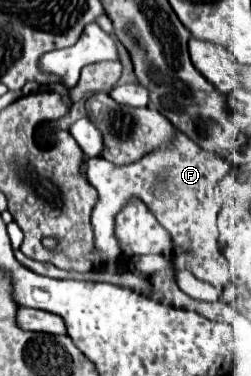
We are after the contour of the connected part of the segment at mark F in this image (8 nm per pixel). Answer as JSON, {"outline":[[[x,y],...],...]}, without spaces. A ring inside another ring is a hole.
{"outline":[[[177,131],[177,139],[173,141],[173,147],[171,149],[165,149],[163,153],[161,151],[155,151],[155,153],[149,153],[147,157],[131,163],[131,165],[111,165],[107,159],[89,159],[87,161],[87,179],[89,183],[97,189],[99,193],[99,201],[93,209],[93,215],[91,215],[91,223],[93,223],[93,229],[95,229],[95,245],[99,247],[99,255],[103,261],[113,261],[119,255],[119,243],[117,243],[117,237],[115,237],[115,215],[129,203],[129,199],[133,197],[139,197],[147,209],[155,215],[155,219],[171,233],[173,237],[173,249],[170,254],[167,256],[169,259],[169,269],[163,271],[163,273],[155,273],[149,281],[155,289],[155,295],[149,295],[161,303],[169,303],[173,307],[183,307],[183,309],[191,309],[191,311],[197,311],[201,313],[203,317],[207,319],[213,319],[213,321],[233,321],[233,307],[223,303],[223,301],[217,301],[217,303],[201,303],[201,301],[195,301],[191,299],[189,295],[185,295],[177,283],[175,283],[175,271],[179,267],[184,267],[189,269],[192,274],[199,279],[199,281],[205,281],[217,289],[223,289],[229,285],[231,281],[231,269],[229,269],[229,261],[227,257],[223,255],[223,251],[219,249],[219,245],[215,243],[215,251],[199,251],[199,230],[193,230],[197,227],[197,217],[201,217],[201,211],[205,209],[205,203],[211,201],[211,193],[217,193],[217,183],[229,173],[231,169],[231,163],[223,157],[217,157],[217,153],[209,153],[207,149],[201,149],[197,143],[189,141],[189,137],[185,137],[183,133]]]}

